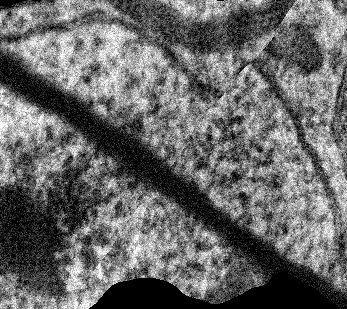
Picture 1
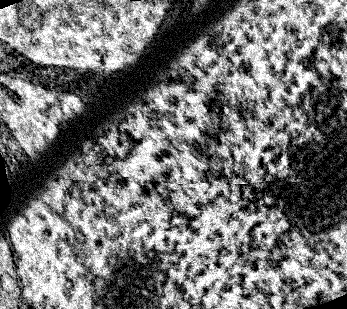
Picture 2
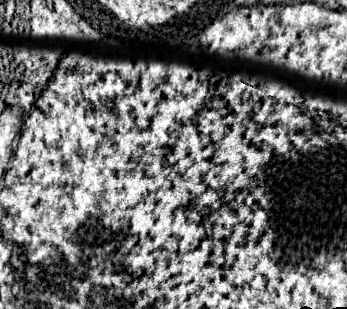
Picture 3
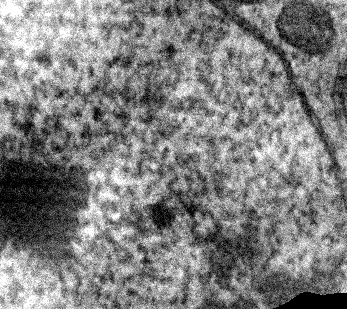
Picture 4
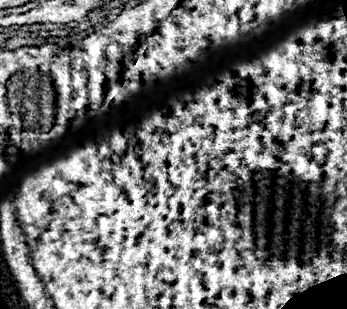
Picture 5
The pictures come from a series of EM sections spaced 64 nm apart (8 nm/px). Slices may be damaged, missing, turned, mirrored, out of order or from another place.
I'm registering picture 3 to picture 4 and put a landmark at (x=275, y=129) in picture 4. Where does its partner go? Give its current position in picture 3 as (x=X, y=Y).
(x=81, y=107)

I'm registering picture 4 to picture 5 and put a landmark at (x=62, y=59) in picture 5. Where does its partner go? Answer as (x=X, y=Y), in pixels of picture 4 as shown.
(x=329, y=70)

